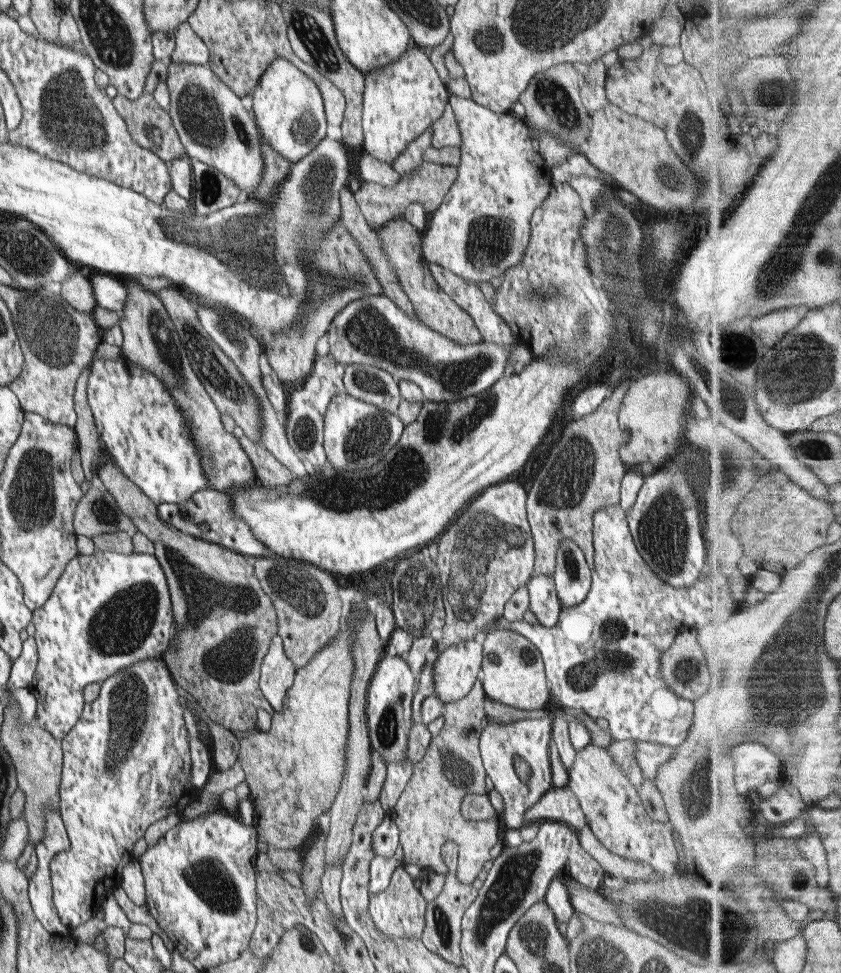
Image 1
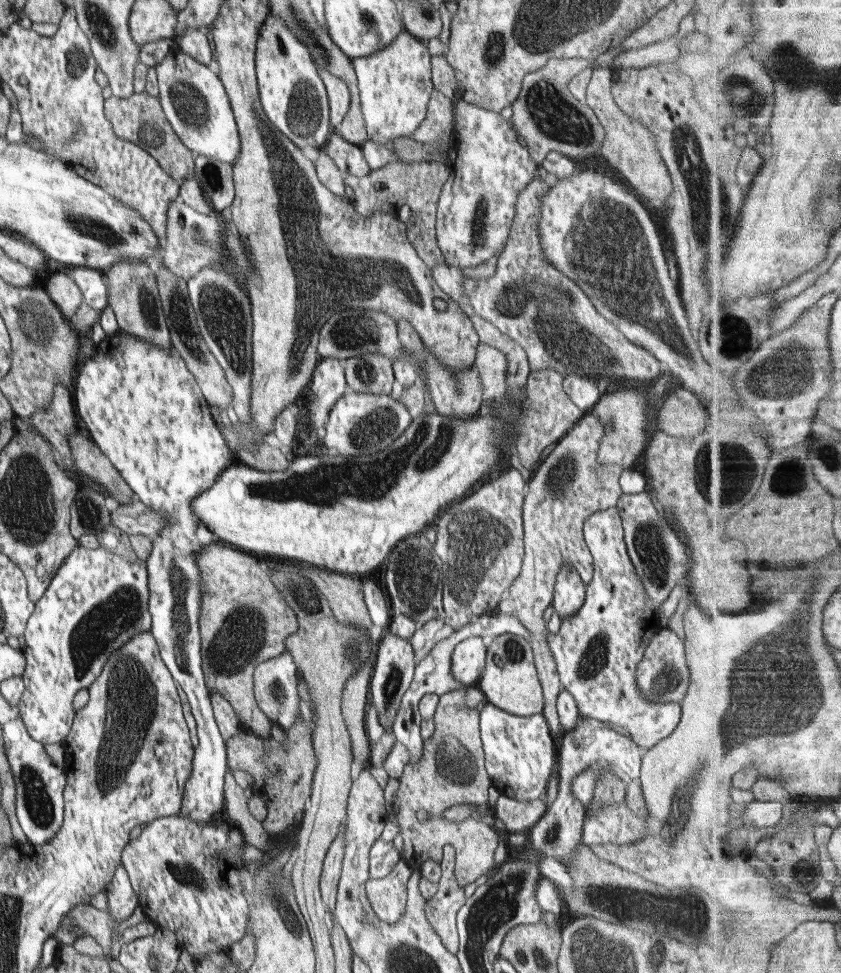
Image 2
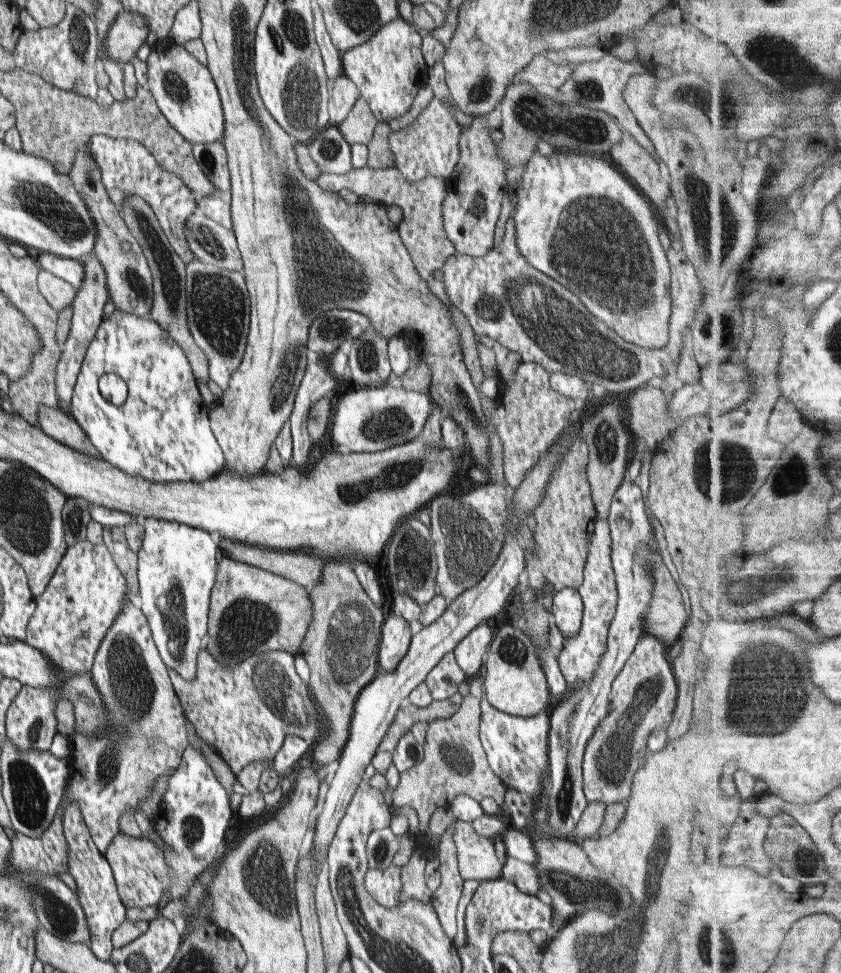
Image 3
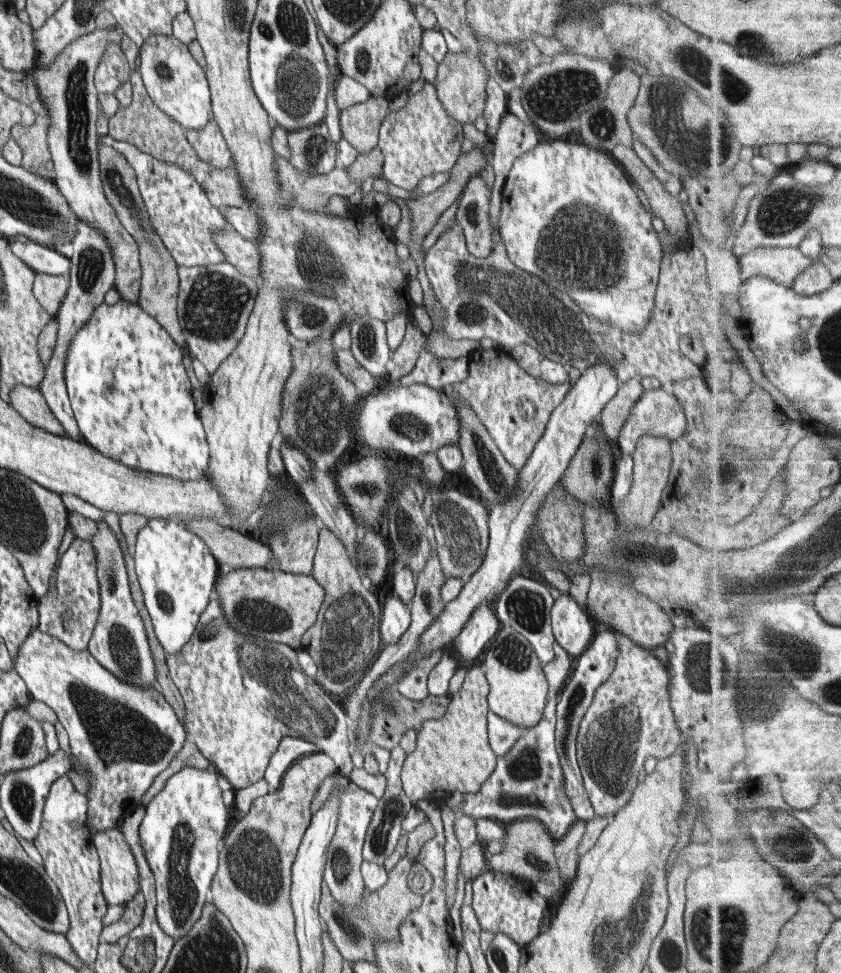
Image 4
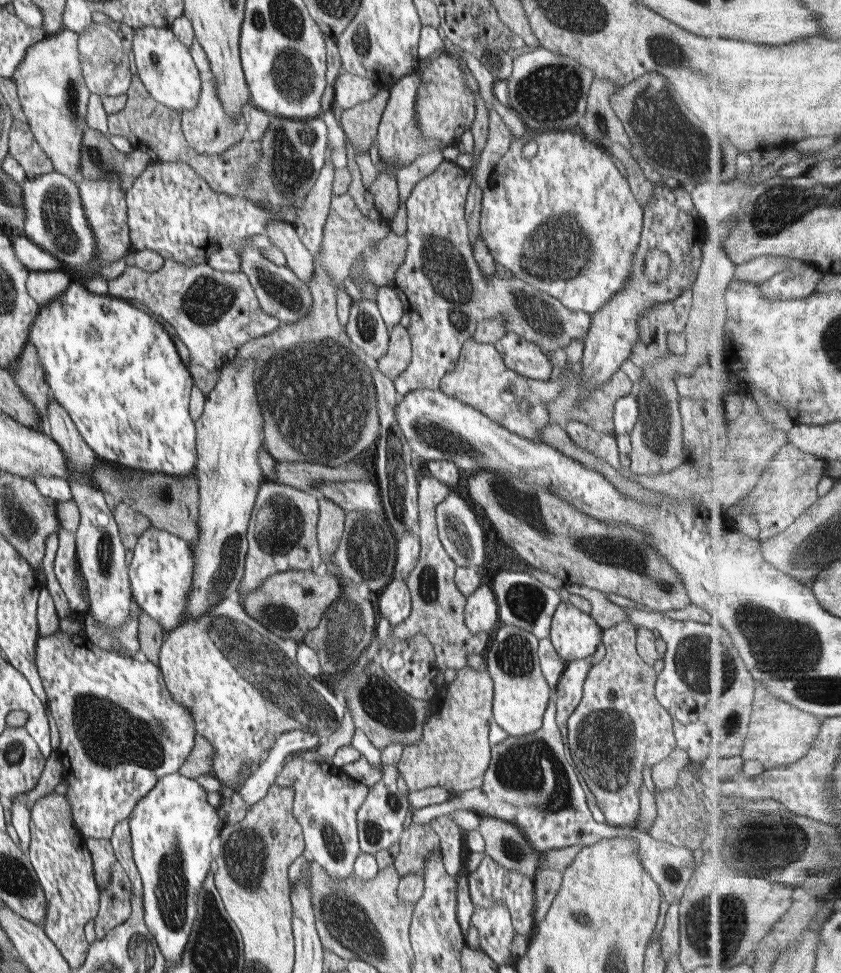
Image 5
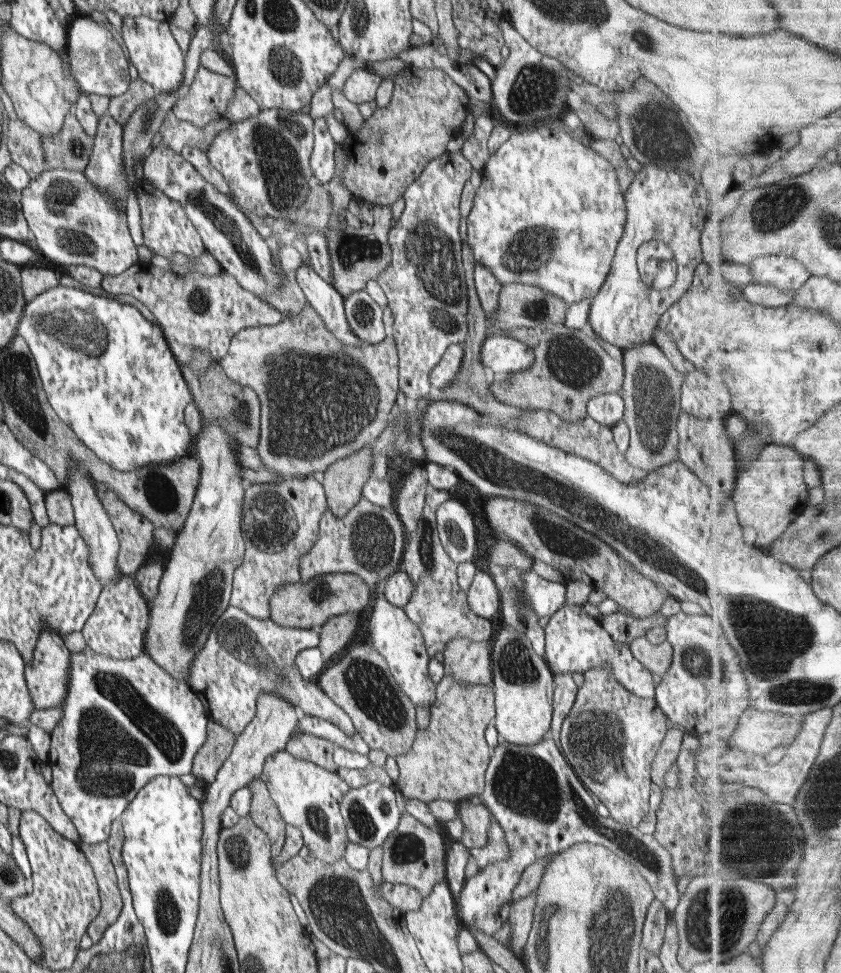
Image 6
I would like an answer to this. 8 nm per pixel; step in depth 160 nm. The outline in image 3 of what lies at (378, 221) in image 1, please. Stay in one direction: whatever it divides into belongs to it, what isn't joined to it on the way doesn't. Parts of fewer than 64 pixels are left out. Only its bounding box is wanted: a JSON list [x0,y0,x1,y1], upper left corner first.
[315,166,456,279]

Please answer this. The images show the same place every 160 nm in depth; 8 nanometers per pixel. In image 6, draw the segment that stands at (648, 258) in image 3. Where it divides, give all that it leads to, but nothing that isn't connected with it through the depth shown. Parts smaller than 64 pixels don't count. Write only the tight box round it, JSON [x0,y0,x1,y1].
[467,128,627,306]

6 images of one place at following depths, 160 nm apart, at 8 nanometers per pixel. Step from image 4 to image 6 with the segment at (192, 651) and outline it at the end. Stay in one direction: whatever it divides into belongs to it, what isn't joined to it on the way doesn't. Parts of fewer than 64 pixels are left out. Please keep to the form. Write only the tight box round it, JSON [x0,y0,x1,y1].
[187,606,356,738]

